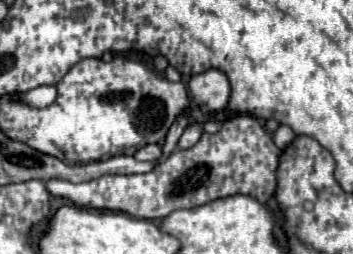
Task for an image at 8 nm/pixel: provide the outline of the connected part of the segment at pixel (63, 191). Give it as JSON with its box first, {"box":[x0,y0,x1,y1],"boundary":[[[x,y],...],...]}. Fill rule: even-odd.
{"box":[46,115,280,219],"boundary":[[[236,115],[226,119],[218,133],[202,133],[194,147],[170,153],[150,173],[102,175],[78,185],[50,179],[46,189],[54,197],[72,199],[78,207],[124,211],[140,219],[162,219],[174,209],[198,207],[238,193],[266,203],[276,189],[278,157],[280,149],[274,145],[272,135],[262,127],[262,123],[250,115]]]}

